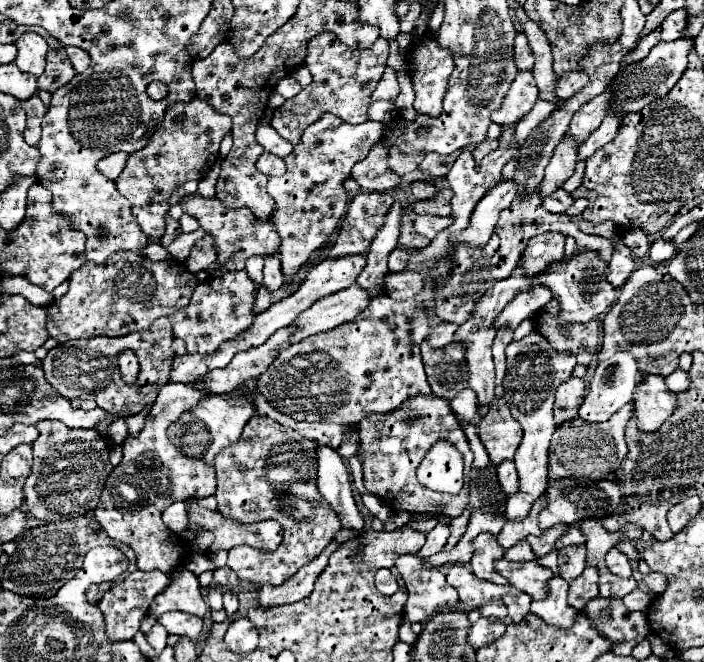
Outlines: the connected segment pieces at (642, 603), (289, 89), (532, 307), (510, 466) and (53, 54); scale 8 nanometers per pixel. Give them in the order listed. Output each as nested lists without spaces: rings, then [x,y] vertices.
[[[634,590],[634,592],[626,594],[622,600],[624,600],[628,610],[642,610],[644,612],[648,608],[648,604],[650,604],[650,596],[646,592],[642,592],[642,590]]]
[[[286,76],[286,78],[280,80],[278,86],[276,86],[276,92],[278,92],[280,96],[284,96],[284,98],[292,98],[292,96],[296,96],[300,90],[302,90],[300,84],[298,84],[292,76]]]
[[[536,284],[536,288],[532,288],[532,292],[522,292],[518,294],[502,312],[500,316],[494,320],[492,328],[494,330],[504,330],[510,328],[514,330],[522,320],[532,318],[542,306],[546,306],[552,300],[552,292],[548,292],[542,284]]]
[[[506,460],[504,464],[500,464],[500,466],[496,468],[496,472],[498,472],[500,486],[502,486],[502,490],[504,490],[508,496],[514,494],[514,492],[518,492],[518,472],[514,470],[514,462]]]
[[[48,34],[46,42],[48,42],[48,48],[50,48],[48,50],[48,64],[46,64],[44,74],[38,78],[38,88],[48,90],[52,94],[58,88],[66,86],[74,78],[76,70],[72,68],[64,46],[54,36]]]

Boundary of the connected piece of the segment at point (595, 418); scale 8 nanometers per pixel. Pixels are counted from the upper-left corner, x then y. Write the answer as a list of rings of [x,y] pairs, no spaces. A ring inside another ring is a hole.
[[[616,352],[612,358],[600,362],[596,366],[596,372],[592,376],[588,394],[584,396],[584,402],[580,406],[580,418],[586,422],[604,422],[608,420],[614,412],[618,412],[628,400],[632,400],[634,386],[636,386],[636,376],[638,376],[638,362],[630,352]]]

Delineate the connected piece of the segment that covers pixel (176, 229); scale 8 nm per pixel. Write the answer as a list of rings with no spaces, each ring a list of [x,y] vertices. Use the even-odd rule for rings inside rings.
[[[168,216],[168,218],[166,218],[166,234],[164,234],[164,238],[160,240],[160,242],[164,244],[164,248],[168,248],[168,246],[174,242],[174,238],[178,238],[180,234],[182,234],[182,230],[180,230],[180,222]]]

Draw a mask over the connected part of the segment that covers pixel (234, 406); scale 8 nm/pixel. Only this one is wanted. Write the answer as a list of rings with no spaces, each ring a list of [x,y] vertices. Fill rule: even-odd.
[[[210,396],[190,412],[194,416],[202,416],[202,422],[212,434],[212,444],[203,456],[206,464],[212,464],[220,450],[236,444],[240,440],[242,428],[254,416],[252,404],[244,404],[244,400],[222,400],[222,396]]]

